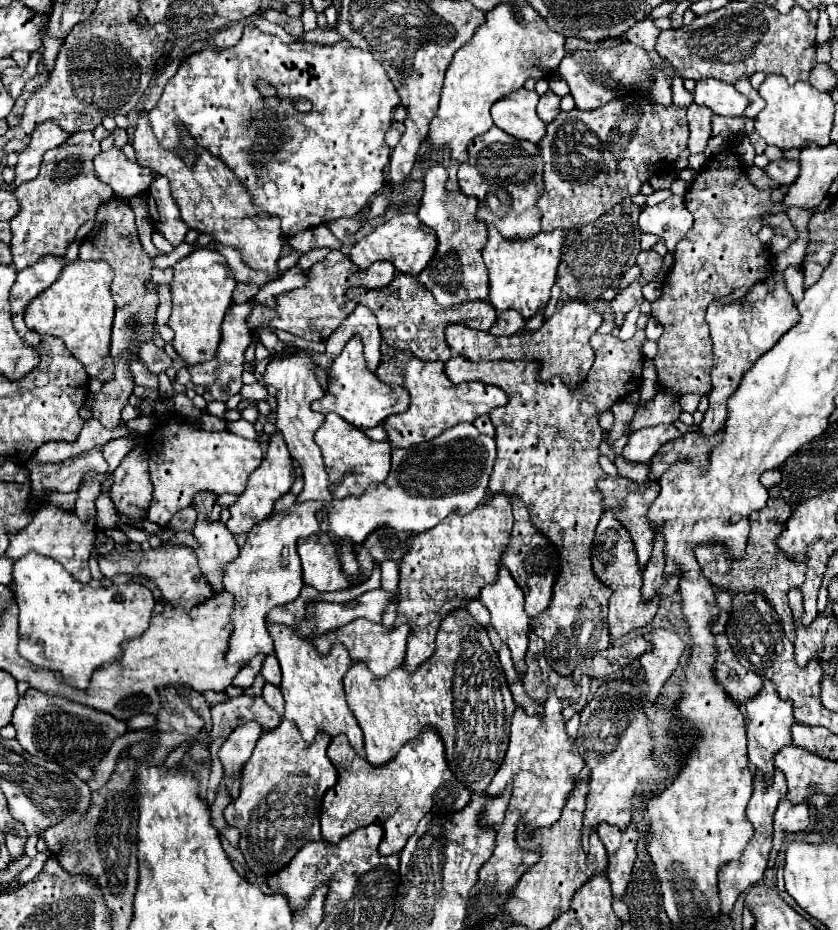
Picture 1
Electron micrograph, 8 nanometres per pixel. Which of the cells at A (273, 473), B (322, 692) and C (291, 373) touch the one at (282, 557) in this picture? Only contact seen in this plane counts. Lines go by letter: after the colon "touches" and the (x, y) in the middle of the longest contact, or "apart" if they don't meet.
A: touches (259, 523)
B: touches (270, 637)
C: touches (309, 500)

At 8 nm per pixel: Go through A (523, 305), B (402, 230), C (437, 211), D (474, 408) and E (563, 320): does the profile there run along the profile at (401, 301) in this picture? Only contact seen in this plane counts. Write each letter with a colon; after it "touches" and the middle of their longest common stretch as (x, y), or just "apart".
A: touches (492, 305)
B: touches (406, 273)
C: touches (438, 302)
D: touches (419, 357)
E: touches (464, 325)

